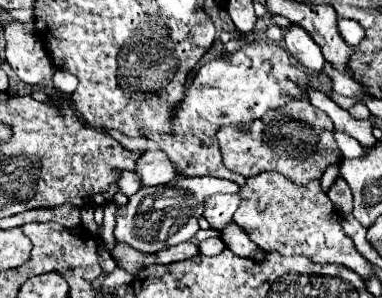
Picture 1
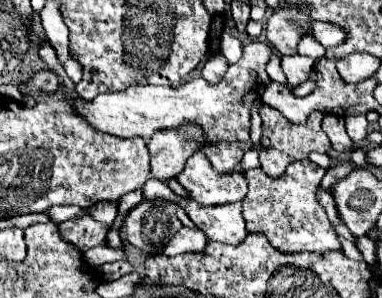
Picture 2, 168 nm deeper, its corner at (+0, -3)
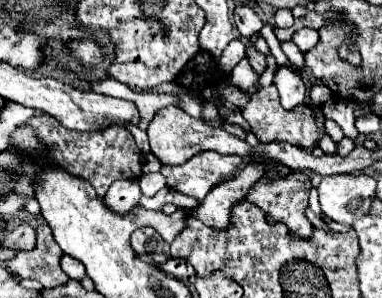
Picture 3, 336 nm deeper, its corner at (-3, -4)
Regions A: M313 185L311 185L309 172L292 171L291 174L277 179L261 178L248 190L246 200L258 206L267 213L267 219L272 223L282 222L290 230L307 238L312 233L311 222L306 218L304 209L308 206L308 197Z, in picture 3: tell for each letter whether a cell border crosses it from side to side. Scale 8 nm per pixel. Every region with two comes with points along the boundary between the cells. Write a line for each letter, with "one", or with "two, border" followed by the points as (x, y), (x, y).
A: one

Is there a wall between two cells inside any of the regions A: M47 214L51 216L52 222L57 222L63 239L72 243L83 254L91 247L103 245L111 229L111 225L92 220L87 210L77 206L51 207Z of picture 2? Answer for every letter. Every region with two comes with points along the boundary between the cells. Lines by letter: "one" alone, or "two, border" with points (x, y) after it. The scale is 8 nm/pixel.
A: two, border (86, 214), (63, 220), (58, 224)

